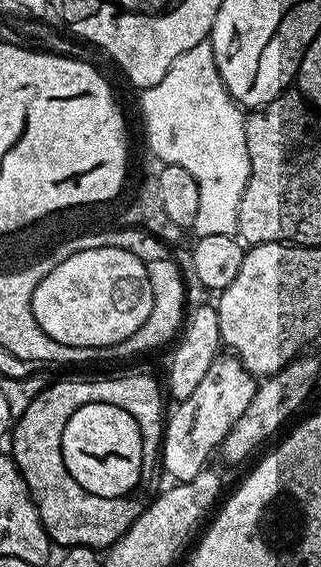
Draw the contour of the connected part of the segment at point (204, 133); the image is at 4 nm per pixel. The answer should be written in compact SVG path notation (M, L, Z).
M212 40L200 41L191 51L183 51L167 67L167 75L140 96L150 151L158 157L158 162L184 167L198 184L199 208L192 228L194 236L236 236L239 203L249 178L246 114L227 91L219 67L215 67Z

